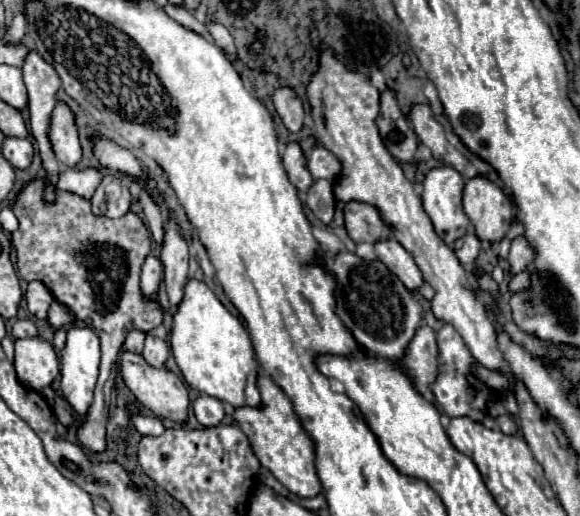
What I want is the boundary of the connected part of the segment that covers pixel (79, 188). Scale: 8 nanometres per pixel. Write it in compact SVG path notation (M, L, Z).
M63 170L61 172L61 178L59 178L59 184L57 188L59 190L67 190L67 192L73 192L77 196L83 196L85 200L89 200L95 192L95 188L99 186L101 182L101 172L99 170Z

